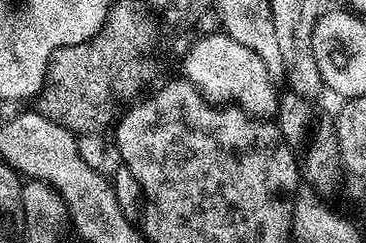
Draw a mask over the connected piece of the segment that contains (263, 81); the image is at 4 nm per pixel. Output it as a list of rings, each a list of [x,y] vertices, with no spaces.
[[[191,42],[186,52],[184,77],[192,81],[206,99],[220,104],[235,103],[250,115],[271,116],[276,113],[280,100],[279,90],[275,88],[274,77],[264,57],[254,47],[197,48]]]

